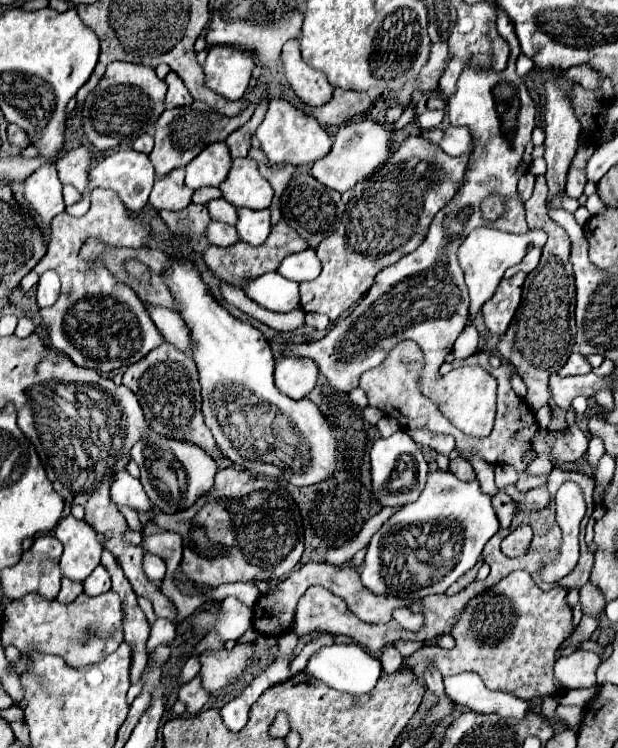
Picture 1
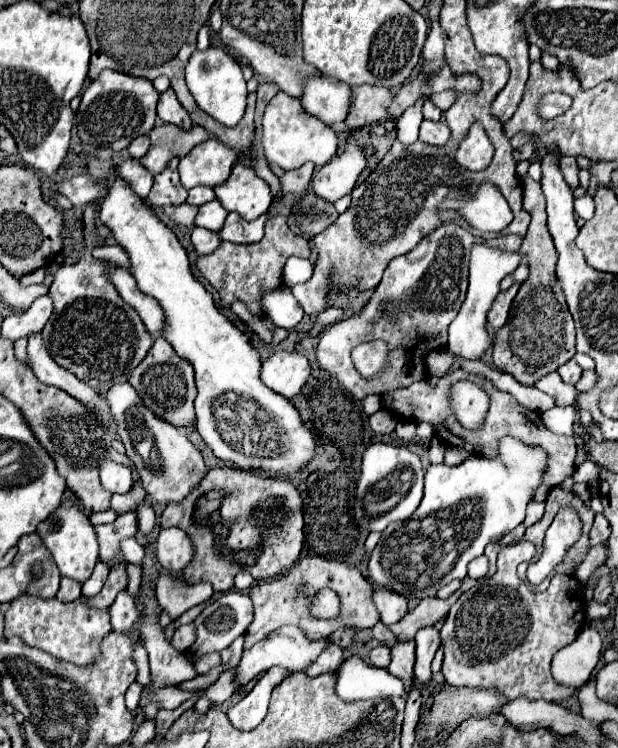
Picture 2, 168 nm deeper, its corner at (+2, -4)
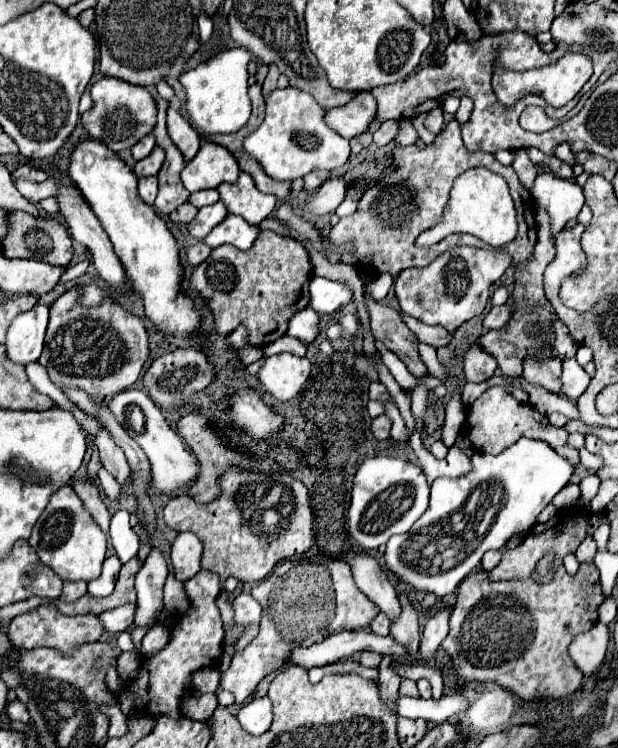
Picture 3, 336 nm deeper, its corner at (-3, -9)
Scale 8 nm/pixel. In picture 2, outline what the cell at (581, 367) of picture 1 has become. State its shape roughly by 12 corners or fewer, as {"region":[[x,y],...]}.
{"region":[[575,360],[563,364],[557,372],[563,382],[577,384],[581,366]]}

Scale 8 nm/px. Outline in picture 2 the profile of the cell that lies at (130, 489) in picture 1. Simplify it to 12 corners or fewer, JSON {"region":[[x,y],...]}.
{"region":[[113,460],[99,464],[101,484],[109,492],[131,490],[129,466]]}

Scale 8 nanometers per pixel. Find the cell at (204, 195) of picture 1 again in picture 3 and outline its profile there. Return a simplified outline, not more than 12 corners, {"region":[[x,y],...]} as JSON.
{"region":[[204,189],[190,195],[194,207],[206,207],[218,201],[216,189]]}

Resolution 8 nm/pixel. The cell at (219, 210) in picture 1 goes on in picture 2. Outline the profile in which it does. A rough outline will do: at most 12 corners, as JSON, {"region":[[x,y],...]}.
{"region":[[219,200],[199,206],[195,226],[219,232],[227,210]]}

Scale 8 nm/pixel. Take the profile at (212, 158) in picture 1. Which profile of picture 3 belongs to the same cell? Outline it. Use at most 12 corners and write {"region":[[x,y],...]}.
{"region":[[202,143],[182,171],[194,193],[236,183],[240,167],[228,149]]}

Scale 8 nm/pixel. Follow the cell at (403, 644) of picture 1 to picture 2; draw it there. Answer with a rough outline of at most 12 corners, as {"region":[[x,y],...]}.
{"region":[[377,622],[373,628],[373,638],[381,644],[393,646],[397,638],[391,630]]}

